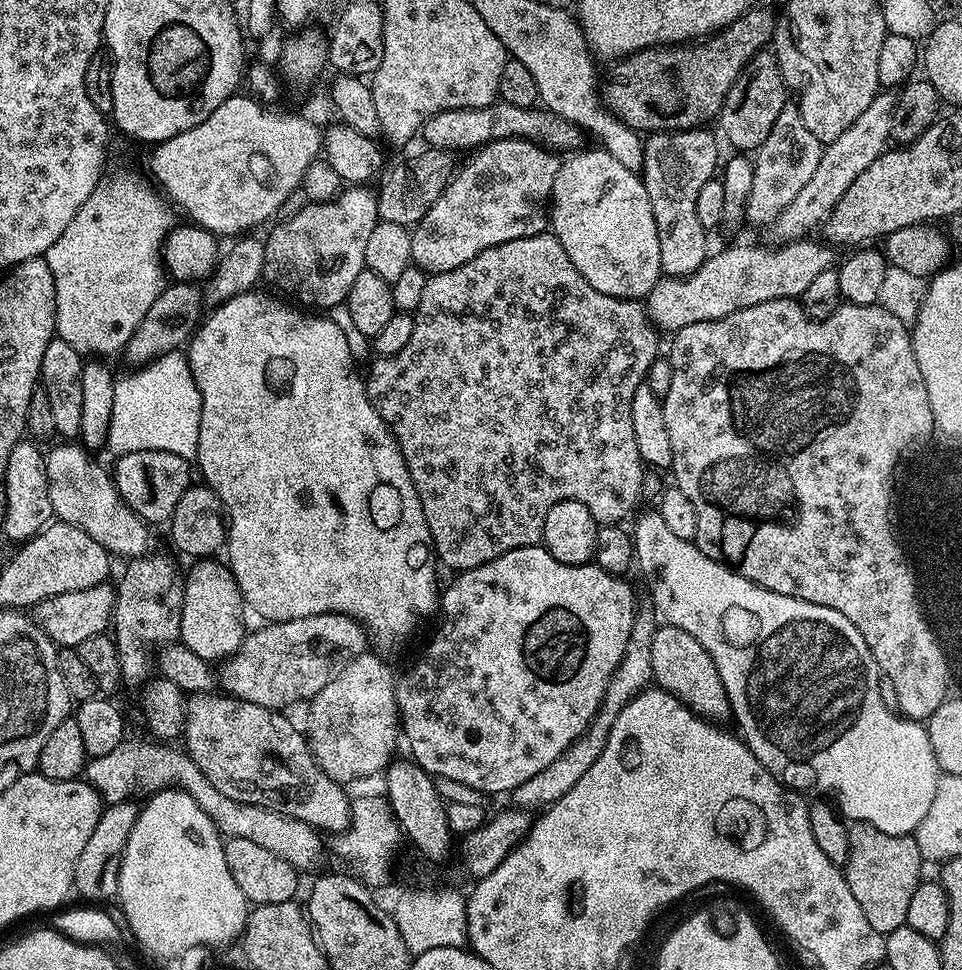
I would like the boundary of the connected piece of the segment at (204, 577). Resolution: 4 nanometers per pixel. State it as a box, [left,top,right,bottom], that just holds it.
[179,558,246,662]

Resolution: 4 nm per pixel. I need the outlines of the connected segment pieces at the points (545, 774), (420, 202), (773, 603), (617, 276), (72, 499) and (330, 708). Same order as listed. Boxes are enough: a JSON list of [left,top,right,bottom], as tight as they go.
[[510,618,657,810],[375,147,458,229],[631,510,938,836],[550,146,662,300],[44,442,153,558],[306,654,400,786]]

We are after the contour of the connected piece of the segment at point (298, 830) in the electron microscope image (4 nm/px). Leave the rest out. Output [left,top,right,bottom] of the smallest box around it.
[86,739,324,870]

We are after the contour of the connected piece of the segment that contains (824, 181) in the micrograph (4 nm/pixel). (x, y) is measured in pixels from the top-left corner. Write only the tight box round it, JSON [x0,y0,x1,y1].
[770,92,896,242]

